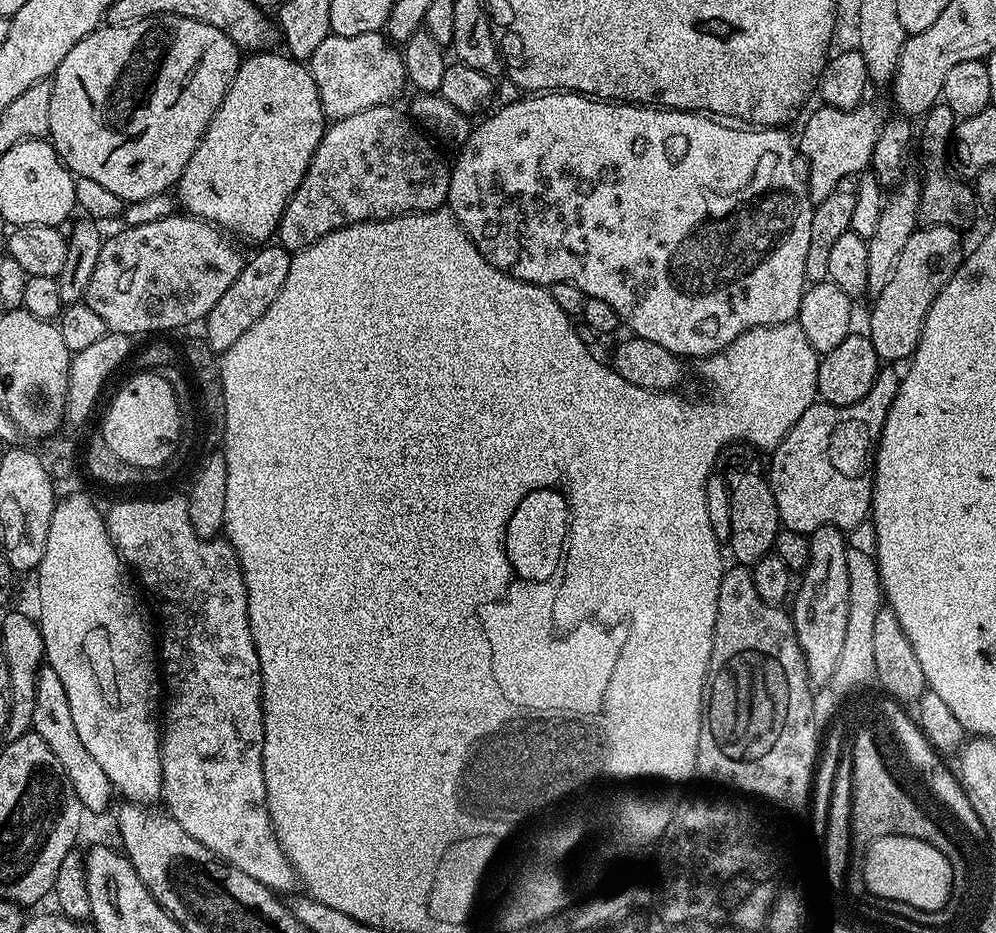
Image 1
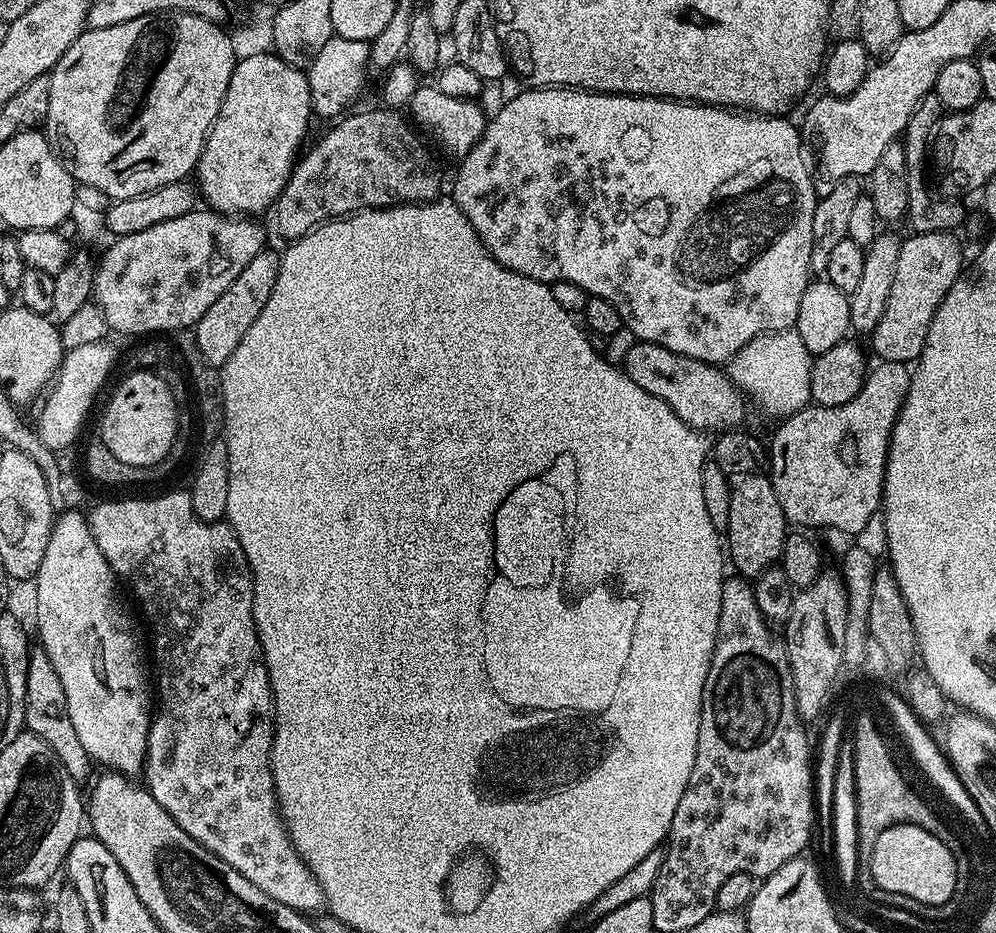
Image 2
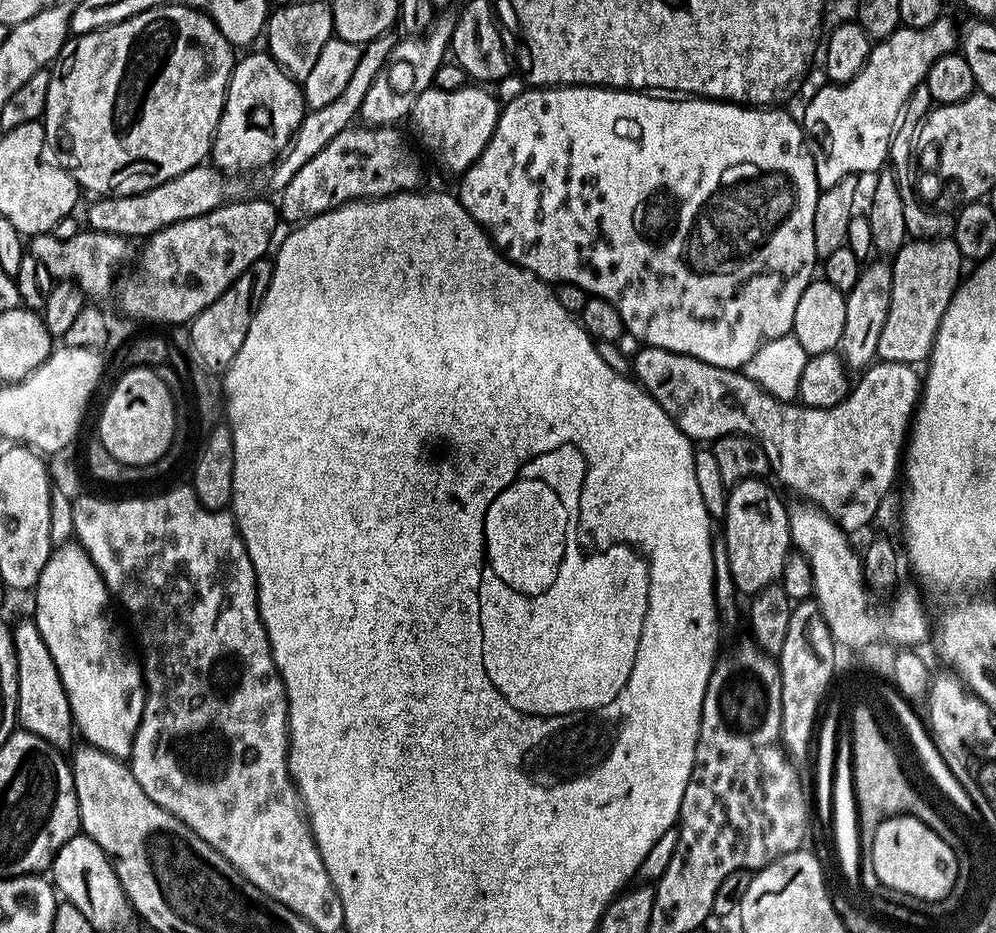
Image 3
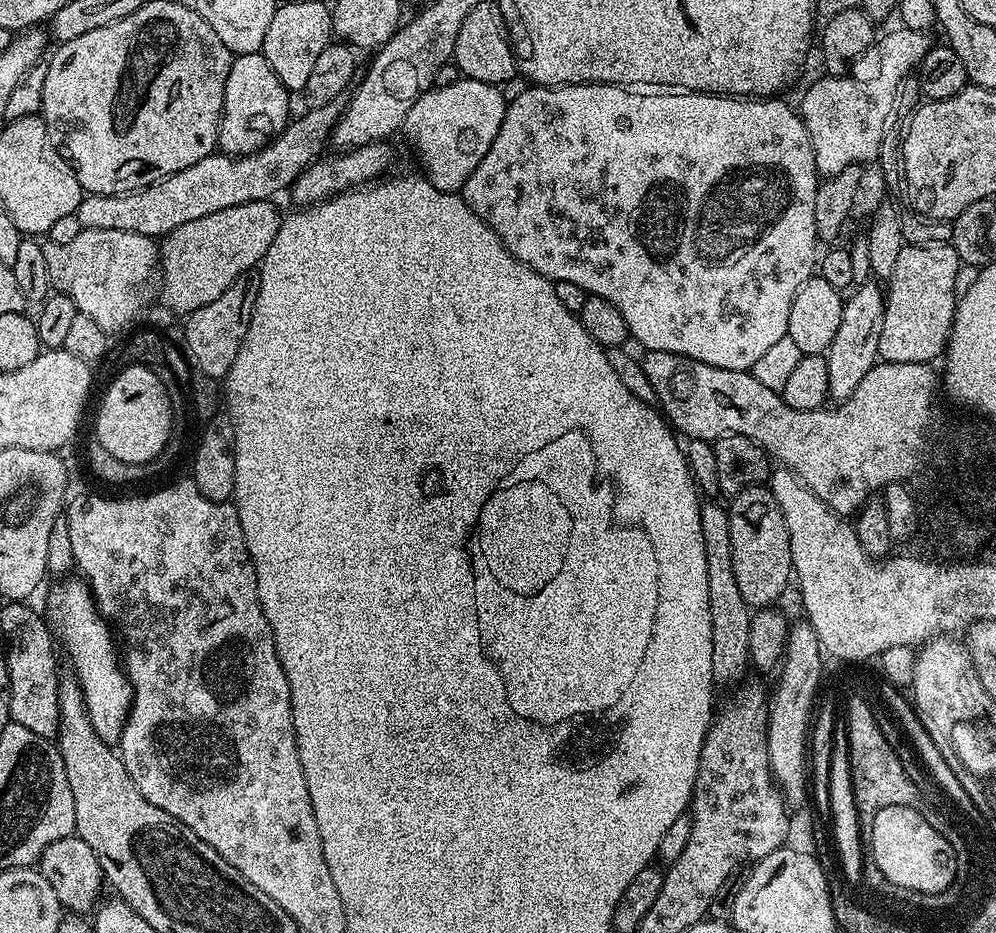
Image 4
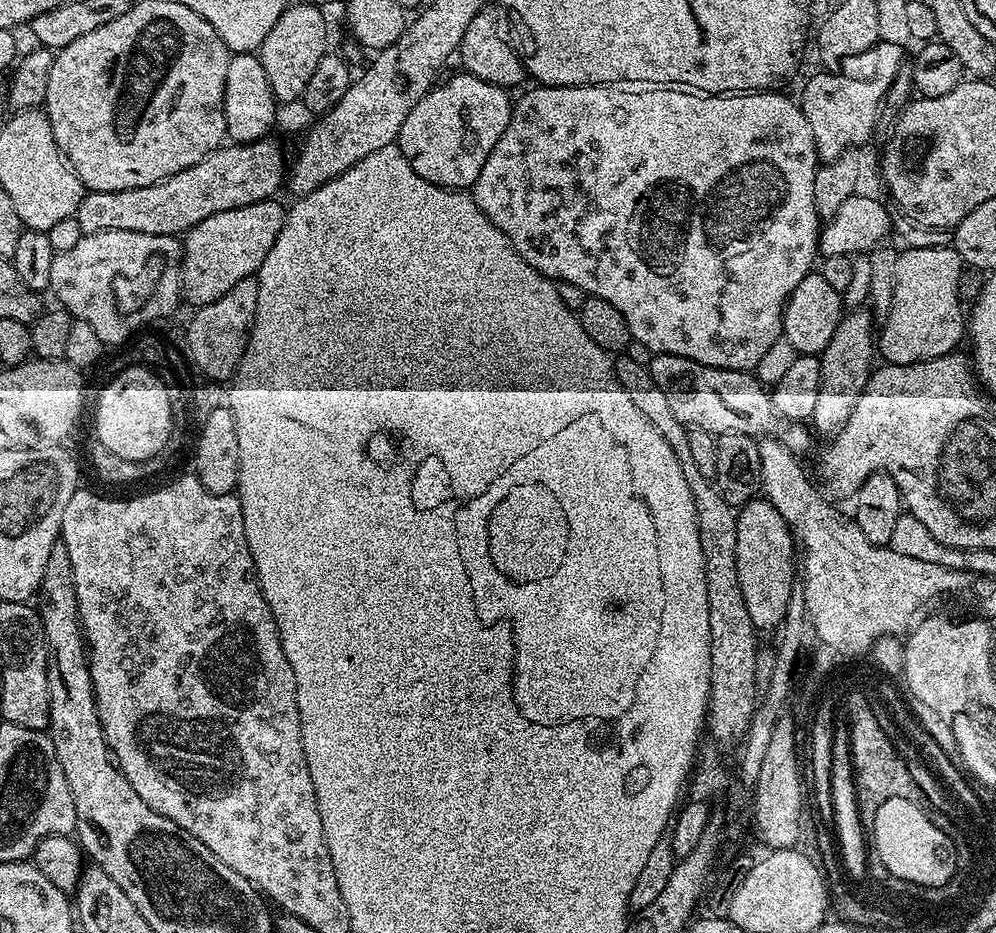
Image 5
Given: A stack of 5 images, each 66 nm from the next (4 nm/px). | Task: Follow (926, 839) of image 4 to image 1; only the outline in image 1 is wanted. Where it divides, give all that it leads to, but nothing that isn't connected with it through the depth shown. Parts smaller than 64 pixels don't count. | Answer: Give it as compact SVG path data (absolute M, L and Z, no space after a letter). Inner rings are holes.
M904 836L900 840L878 838L867 850L865 858L865 883L876 892L896 896L921 907L936 908L948 892L948 865L940 856L921 840Z

